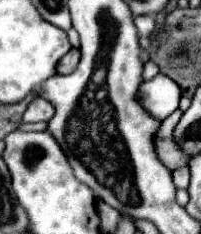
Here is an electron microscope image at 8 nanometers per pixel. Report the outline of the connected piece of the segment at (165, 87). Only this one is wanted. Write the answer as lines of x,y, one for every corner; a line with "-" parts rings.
157,74
153,80
143,82
137,92
137,102
155,120
163,120
171,112
175,112
179,106
179,98
181,98
181,88
165,74

